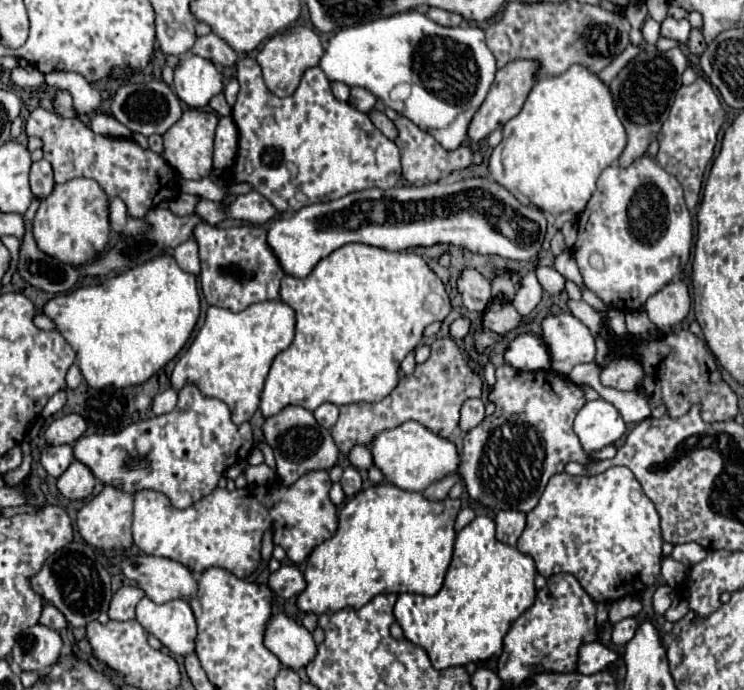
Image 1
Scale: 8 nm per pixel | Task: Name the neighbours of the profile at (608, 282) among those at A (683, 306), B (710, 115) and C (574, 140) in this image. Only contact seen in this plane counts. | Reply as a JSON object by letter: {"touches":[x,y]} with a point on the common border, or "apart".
{"A":{"touches":[658,290]},"B":{"touches":[677,180]},"C":{"touches":[595,188]}}

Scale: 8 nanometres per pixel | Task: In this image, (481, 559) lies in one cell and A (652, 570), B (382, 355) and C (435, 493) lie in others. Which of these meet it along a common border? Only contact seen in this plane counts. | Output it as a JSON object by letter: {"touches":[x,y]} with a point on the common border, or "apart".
{"A":{"touches":[528,555]},"B":"apart","C":"apart"}

